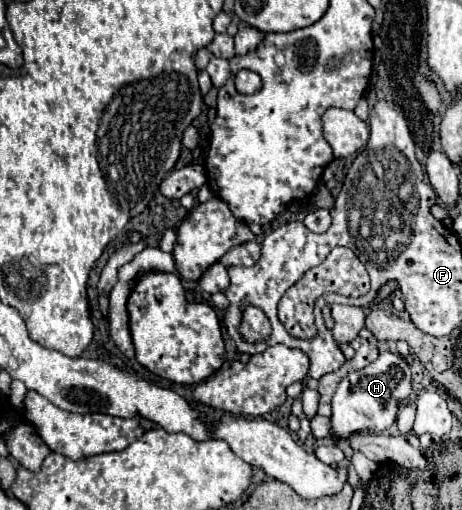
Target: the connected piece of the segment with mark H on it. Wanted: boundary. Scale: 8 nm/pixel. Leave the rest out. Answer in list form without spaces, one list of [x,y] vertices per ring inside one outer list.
[[[382,352],[380,358],[362,370],[350,372],[336,388],[332,398],[332,426],[340,438],[354,432],[382,432],[390,428],[398,414],[398,404],[412,392],[412,374],[408,362],[392,352]]]

